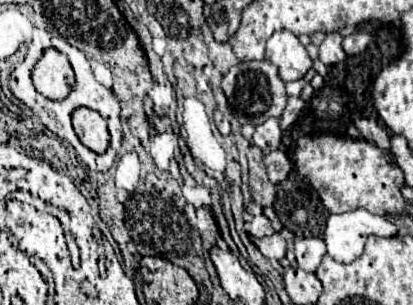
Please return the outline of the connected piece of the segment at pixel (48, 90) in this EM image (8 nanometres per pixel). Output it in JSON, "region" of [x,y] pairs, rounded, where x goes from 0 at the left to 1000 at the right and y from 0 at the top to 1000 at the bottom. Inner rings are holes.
{"region":[[[136,161],[107,167],[77,233],[77,266],[87,298],[126,331],[150,331],[165,318],[179,279],[179,233],[165,187]]]}

